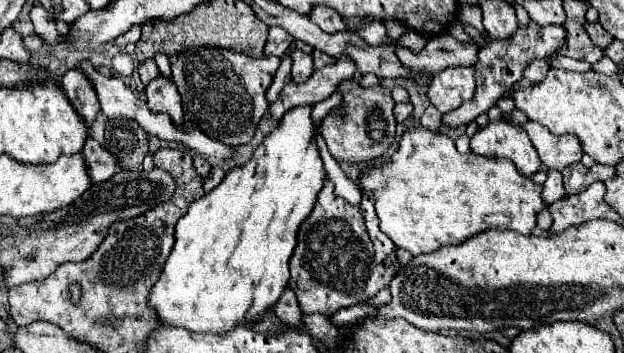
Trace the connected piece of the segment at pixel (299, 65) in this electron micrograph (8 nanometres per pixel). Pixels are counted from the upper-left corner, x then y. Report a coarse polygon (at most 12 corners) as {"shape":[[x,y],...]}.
{"shape":[[291,50],[293,82],[313,74],[313,56]]}

